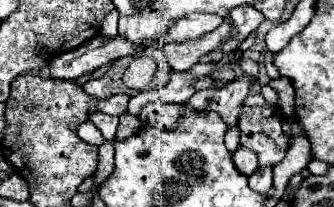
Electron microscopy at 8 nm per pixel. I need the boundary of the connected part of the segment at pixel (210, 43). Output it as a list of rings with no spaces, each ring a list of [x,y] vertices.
[[[225,20],[217,30],[213,30],[209,36],[203,36],[199,40],[191,40],[191,42],[183,42],[183,44],[175,44],[169,42],[163,46],[165,58],[169,62],[169,66],[175,72],[185,72],[189,70],[193,64],[197,64],[205,54],[213,52],[215,48],[219,48],[223,42],[227,42],[231,38],[231,22]]]

